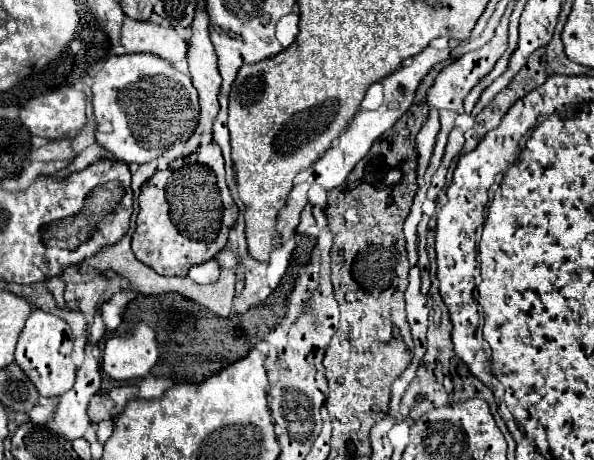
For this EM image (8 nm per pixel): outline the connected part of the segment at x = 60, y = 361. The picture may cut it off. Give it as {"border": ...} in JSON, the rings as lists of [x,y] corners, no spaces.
{"border":[[[32,309],[32,313],[28,315],[26,325],[20,333],[20,339],[18,339],[16,363],[36,385],[40,395],[60,397],[72,387],[74,373],[76,373],[76,365],[72,363],[72,357],[70,357],[72,345],[74,345],[74,335],[70,331],[70,325],[64,319],[60,319],[52,313]]]}

